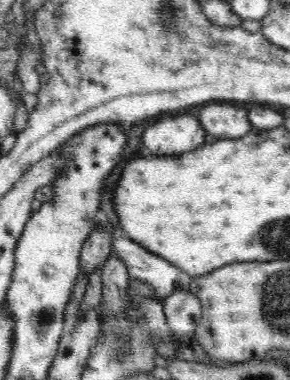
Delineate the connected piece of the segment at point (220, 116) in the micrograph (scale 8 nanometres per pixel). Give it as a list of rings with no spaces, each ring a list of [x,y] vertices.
[[[211,104],[198,112],[197,118],[203,128],[221,139],[241,138],[254,127],[249,120],[248,110],[229,106],[229,104]]]

